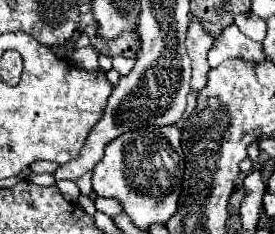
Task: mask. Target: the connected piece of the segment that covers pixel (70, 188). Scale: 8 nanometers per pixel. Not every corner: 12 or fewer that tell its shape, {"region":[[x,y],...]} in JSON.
{"region":[[57,181],[67,201],[75,203],[81,195],[75,181]]}

